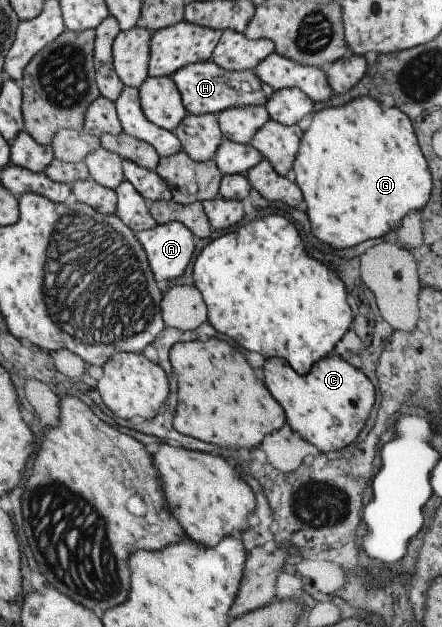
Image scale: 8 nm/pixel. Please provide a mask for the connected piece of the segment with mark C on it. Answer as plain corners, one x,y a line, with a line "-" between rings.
340,356
321,358
305,375
292,370
282,358
268,358
262,370
268,390
286,412
286,423
321,453
350,446
362,432
376,402
376,390
370,379

